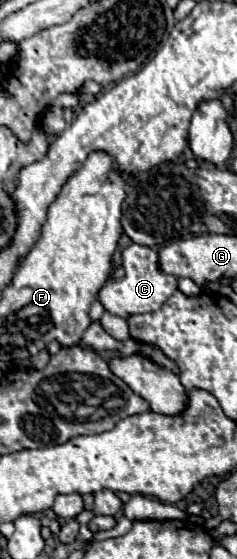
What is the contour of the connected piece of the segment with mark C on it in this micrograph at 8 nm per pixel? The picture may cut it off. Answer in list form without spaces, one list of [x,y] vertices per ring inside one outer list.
[[[131,243],[121,249],[121,259],[123,259],[125,277],[123,279],[109,279],[99,289],[99,301],[105,307],[105,311],[109,311],[111,315],[129,317],[135,313],[149,313],[149,311],[161,309],[161,305],[177,289],[177,277],[161,273],[161,265],[157,265],[157,251],[151,247]]]

